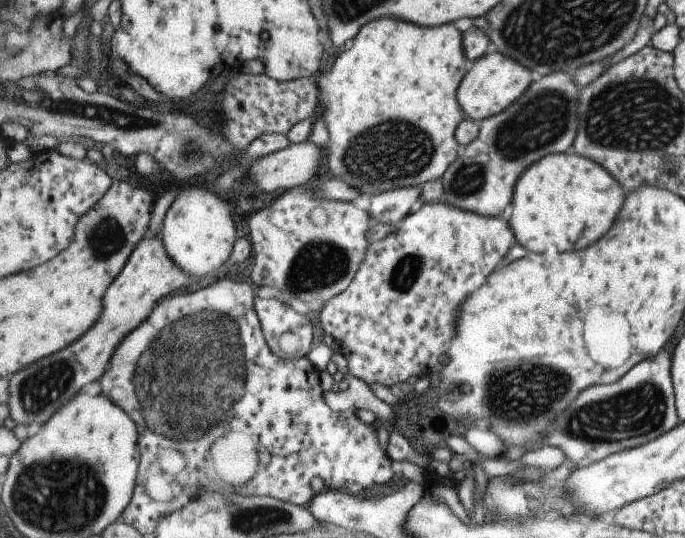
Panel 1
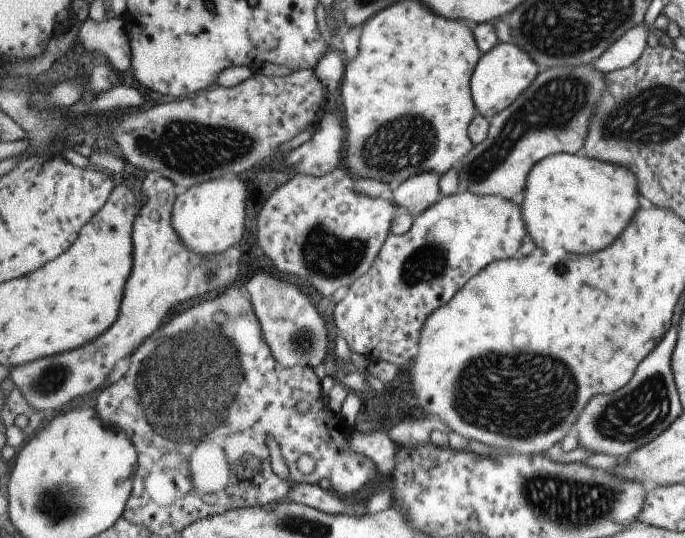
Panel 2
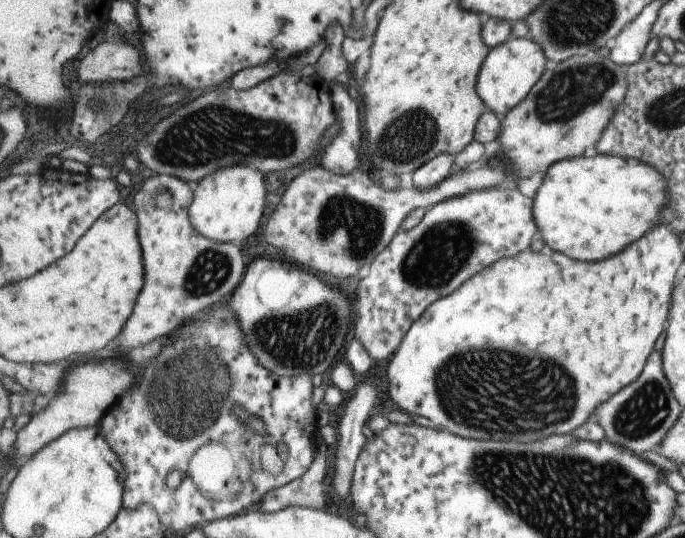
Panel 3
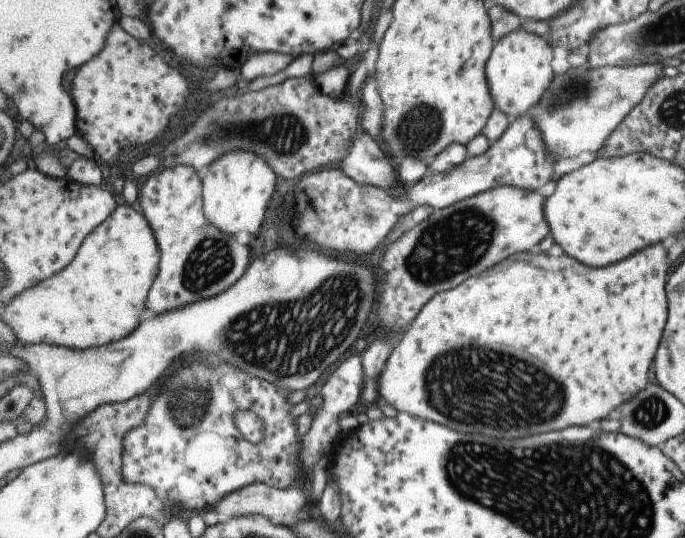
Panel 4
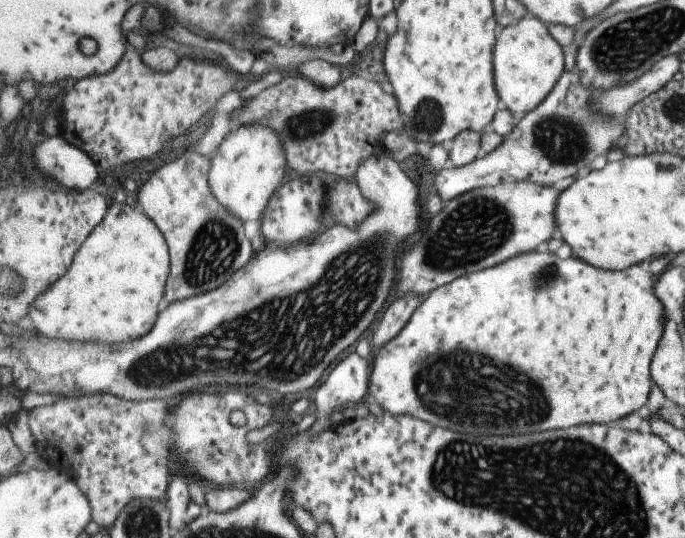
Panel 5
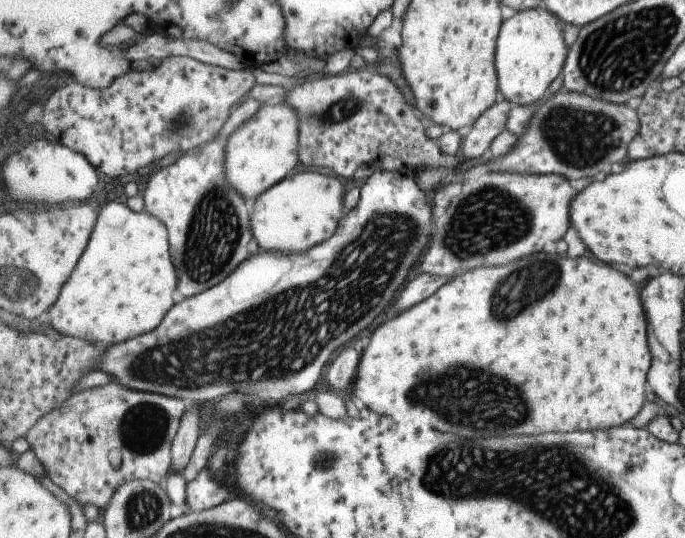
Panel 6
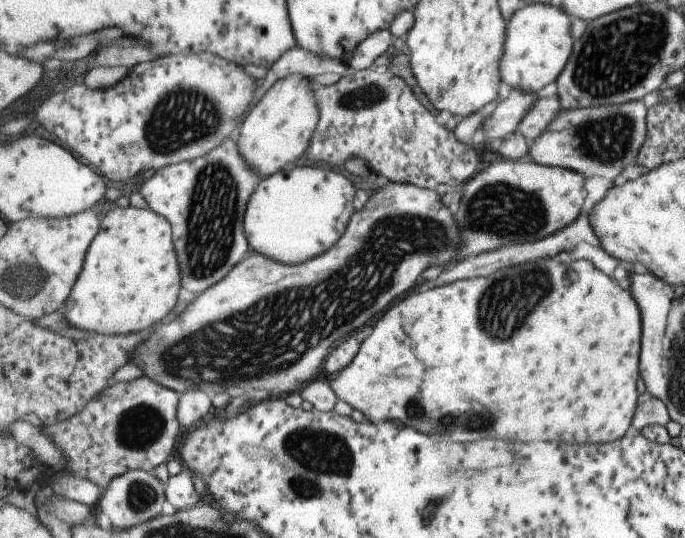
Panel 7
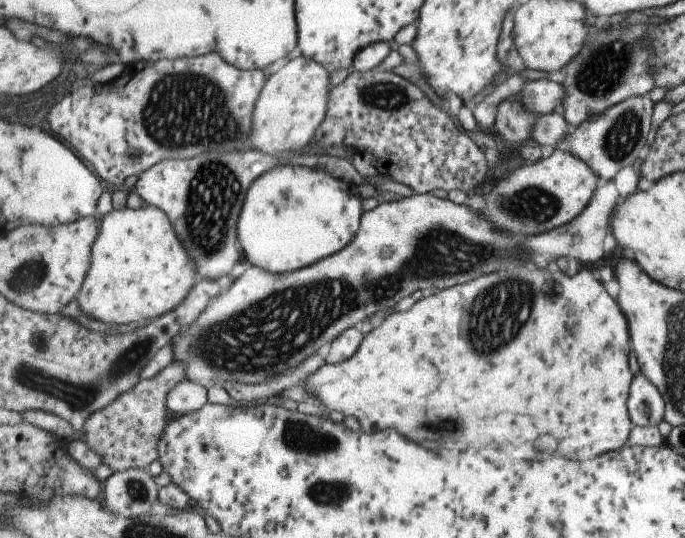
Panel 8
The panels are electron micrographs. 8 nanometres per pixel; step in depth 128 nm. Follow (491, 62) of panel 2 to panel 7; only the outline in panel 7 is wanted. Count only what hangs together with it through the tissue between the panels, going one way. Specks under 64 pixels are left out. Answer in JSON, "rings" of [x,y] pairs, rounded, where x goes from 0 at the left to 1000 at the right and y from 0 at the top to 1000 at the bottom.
{"rings":[[[810,2],[803,7],[769,7],[755,19],[740,41],[736,106],[730,134],[734,152],[749,165],[771,169],[775,177],[790,177],[823,136],[835,108],[839,76],[834,67],[834,28]]]}

